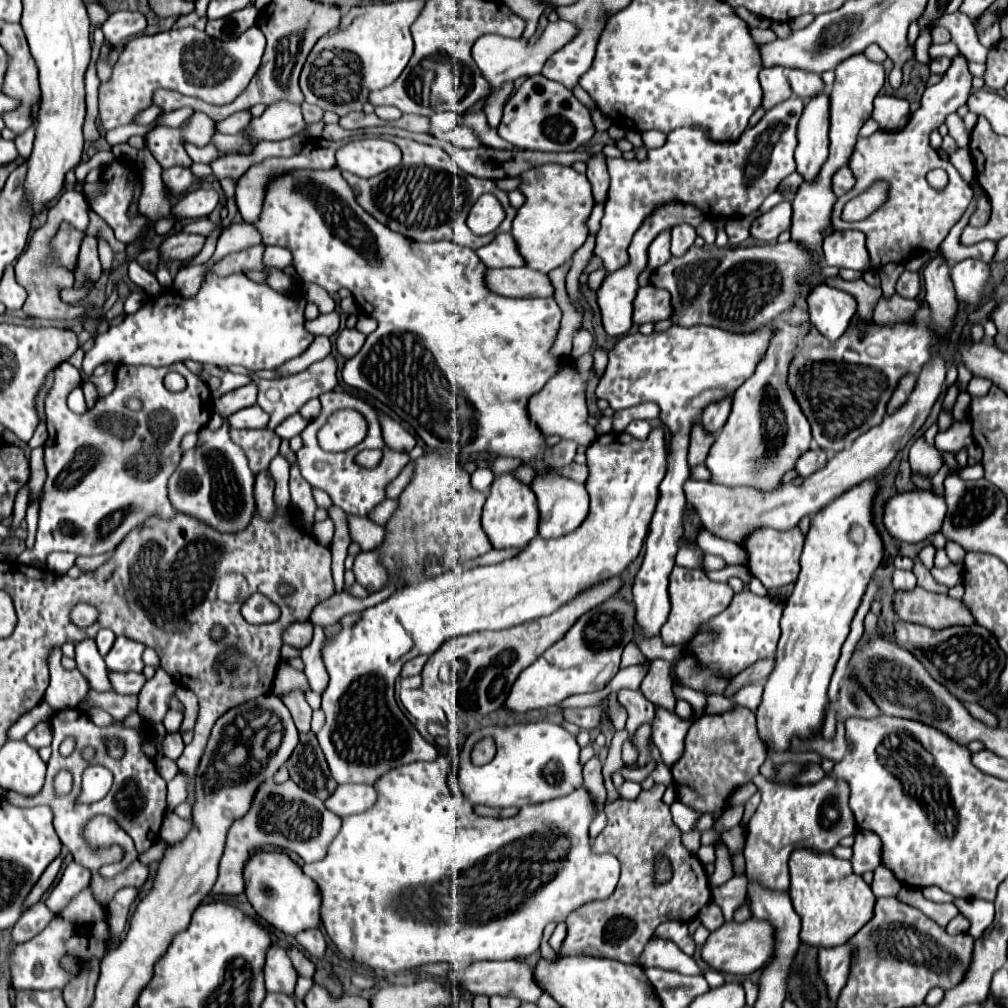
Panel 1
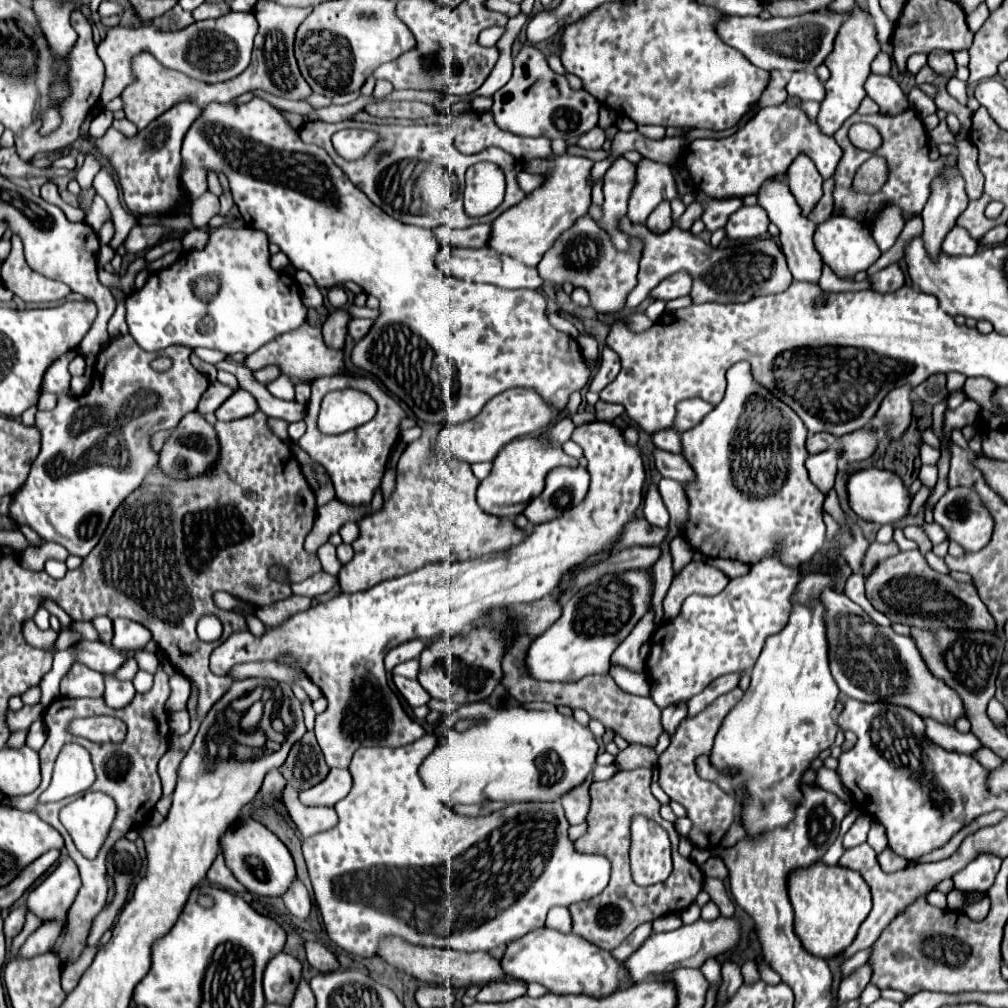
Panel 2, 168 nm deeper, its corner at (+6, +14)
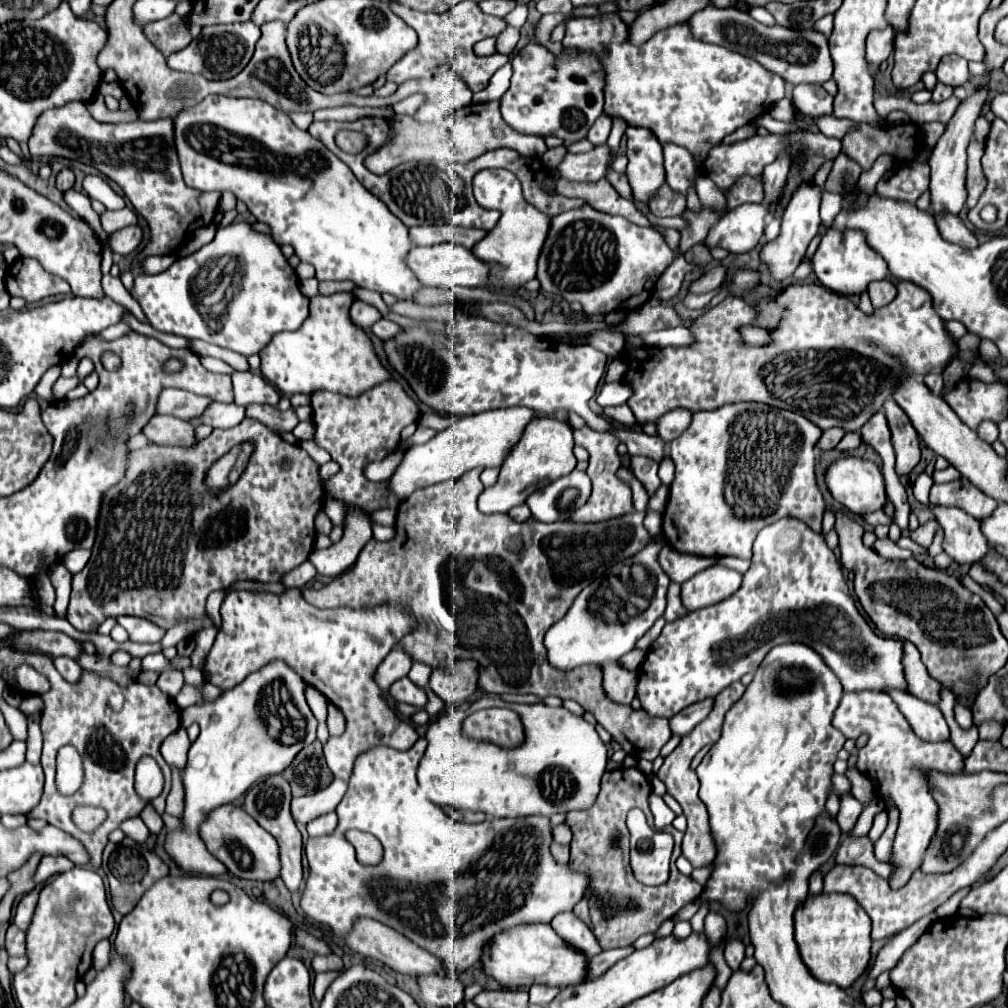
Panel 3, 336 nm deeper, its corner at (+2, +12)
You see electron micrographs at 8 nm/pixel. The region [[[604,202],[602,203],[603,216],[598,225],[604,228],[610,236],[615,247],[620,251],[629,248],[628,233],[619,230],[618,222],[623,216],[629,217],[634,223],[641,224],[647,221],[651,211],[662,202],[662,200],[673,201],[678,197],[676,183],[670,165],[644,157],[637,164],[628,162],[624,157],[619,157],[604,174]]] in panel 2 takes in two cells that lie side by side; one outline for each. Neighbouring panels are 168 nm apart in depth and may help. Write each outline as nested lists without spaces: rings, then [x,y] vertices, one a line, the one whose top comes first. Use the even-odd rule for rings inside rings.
[[[619,157],[613,162],[613,165],[609,167],[607,173],[604,174],[604,185],[602,188],[604,193],[604,202],[602,203],[603,216],[601,217],[601,221],[598,221],[598,225],[601,225],[601,228],[604,228],[604,230],[612,236],[614,246],[620,251],[629,248],[628,238],[630,235],[628,235],[628,233],[622,233],[621,230],[619,230],[618,222],[619,219],[626,216],[628,212],[628,201],[634,185],[635,172],[635,163],[628,162],[624,157]]]
[[[644,157],[636,164],[635,180],[626,215],[634,223],[645,223],[651,211],[662,200],[673,201],[677,197],[670,165]]]

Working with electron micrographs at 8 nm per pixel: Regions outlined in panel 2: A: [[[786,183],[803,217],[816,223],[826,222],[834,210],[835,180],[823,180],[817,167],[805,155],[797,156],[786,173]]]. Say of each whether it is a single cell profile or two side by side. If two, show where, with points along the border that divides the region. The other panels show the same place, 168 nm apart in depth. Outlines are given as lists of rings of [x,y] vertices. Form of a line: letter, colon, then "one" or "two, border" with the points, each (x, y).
A: two, border (824, 180), (821, 185), (822, 196), (809, 216)

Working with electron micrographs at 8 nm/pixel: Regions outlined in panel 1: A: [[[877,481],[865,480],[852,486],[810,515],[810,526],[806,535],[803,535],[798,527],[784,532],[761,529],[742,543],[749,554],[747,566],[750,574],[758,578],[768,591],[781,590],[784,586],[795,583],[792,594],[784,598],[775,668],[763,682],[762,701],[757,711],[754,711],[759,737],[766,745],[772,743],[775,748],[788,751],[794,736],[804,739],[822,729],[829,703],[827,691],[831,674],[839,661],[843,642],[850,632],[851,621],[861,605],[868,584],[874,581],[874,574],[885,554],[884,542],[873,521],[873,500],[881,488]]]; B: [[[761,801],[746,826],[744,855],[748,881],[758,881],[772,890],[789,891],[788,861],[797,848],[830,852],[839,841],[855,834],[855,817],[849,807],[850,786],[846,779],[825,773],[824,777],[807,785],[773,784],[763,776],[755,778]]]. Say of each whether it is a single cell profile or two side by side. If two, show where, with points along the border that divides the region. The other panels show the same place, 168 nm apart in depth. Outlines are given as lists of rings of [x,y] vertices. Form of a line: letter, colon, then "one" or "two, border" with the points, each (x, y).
A: two, border (805, 535), (799, 557), (799, 571), (795, 582)
B: one

